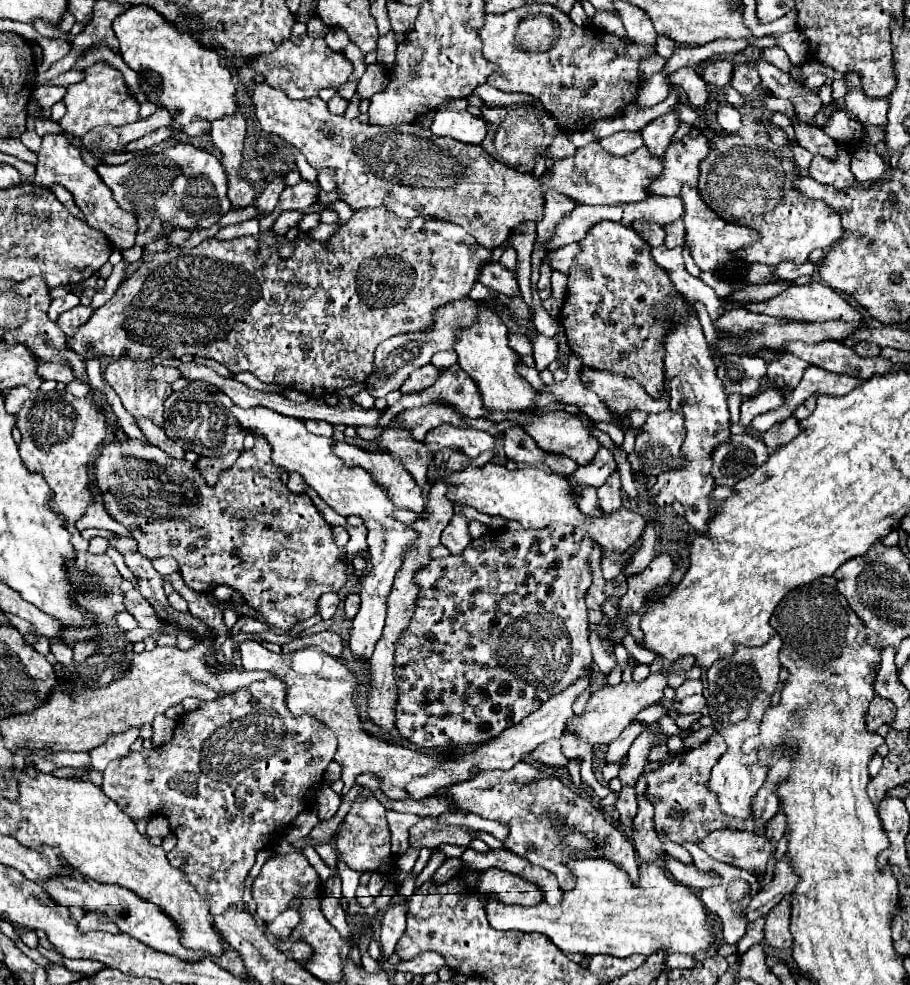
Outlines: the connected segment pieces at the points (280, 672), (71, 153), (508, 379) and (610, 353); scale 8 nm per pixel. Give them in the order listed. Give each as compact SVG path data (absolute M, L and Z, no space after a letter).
M246 639L240 651L242 651L242 667L246 671L256 671L256 669L272 671L276 673L278 679L282 679L288 685L286 703L292 715L308 713L320 719L324 725L336 727L336 735L340 735L336 761L342 763L344 767L342 769L344 789L340 793L342 798L354 785L356 775L364 771L372 771L380 777L380 785L386 797L394 801L408 799L406 785L414 777L422 777L430 769L442 767L452 757L450 753L444 753L444 751L424 751L418 747L408 747L408 745L374 737L372 733L368 733L362 727L362 717L360 717L362 709L358 705L358 697L362 695L362 681L346 665L340 665L340 661L324 653L320 647L306 647L284 655L284 653L272 653L266 647L262 647L258 641Z
M48 133L42 137L42 147L38 151L38 165L36 165L34 183L40 187L52 187L52 185L66 187L74 195L76 205L84 211L86 223L90 227L102 231L114 249L124 251L124 249L130 249L134 245L136 217L132 213L124 211L122 207L118 207L118 203L112 199L112 191L100 181L100 175L96 173L96 169L86 165L80 159L78 147L74 147L62 133L58 133L58 135Z
M482 309L478 313L478 323L470 329L464 329L458 335L454 351L458 353L460 367L472 377L478 385L478 391L484 401L484 409L488 413L524 413L536 403L536 389L518 373L522 365L520 355L508 345L508 329L502 319L496 317L490 309Z
M612 221L598 223L592 227L592 231L588 231L580 245L582 251L568 275L568 295L560 313L564 331L568 331L568 347L582 359L584 365L636 379L648 391L648 395L660 399L666 393L664 339L668 337L668 331L672 331L672 323L684 321L690 317L690 313L696 313L694 305L680 291L676 291L668 271L654 263L650 255L652 247L638 237L632 227Z

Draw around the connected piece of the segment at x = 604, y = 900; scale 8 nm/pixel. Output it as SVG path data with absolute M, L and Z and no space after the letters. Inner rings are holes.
M580 859L572 861L572 873L578 877L578 883L572 891L564 893L564 901L558 907L550 907L548 903L538 903L536 907L516 907L516 905L502 905L492 895L488 903L488 921L494 929L516 929L516 931L536 931L552 939L556 947L564 953L582 953L582 955L614 955L614 957L628 957L628 955L652 955L658 949L666 953L686 953L692 957L706 955L718 949L716 943L716 917L710 915L696 895L694 889L668 879L662 867L654 863L640 863L640 885L632 887L630 877L618 869L614 863L606 859Z

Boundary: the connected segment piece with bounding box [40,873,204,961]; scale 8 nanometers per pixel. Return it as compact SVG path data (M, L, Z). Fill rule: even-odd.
M72 873L72 879L68 879L68 875L64 875L64 879L52 879L52 883L40 883L40 885L60 905L66 905L66 907L76 905L76 907L82 907L84 911L100 911L110 921L114 921L122 933L128 933L128 935L140 939L142 943L146 943L148 947L154 947L156 951L176 955L184 961L202 959L204 951L194 951L194 949L188 949L182 945L182 931L178 929L178 923L170 915L166 915L158 905L134 895L134 891L130 891L130 889L124 889L118 885L104 885L104 883L94 881L94 879L74 875L74 873Z

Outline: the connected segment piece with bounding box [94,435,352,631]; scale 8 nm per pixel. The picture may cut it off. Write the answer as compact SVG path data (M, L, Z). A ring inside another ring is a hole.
M258 435L256 437L256 443L250 451L244 451L236 463L222 471L218 475L218 483L216 485L208 485L202 477L202 473L198 471L198 467L194 467L192 463L188 461L178 461L174 457L170 457L168 453L164 453L162 449L154 447L154 445L146 445L146 443L140 443L136 439L126 439L126 441L120 441L120 443L108 443L102 447L102 453L100 453L100 459L96 459L94 463L94 473L96 473L96 489L106 497L104 499L104 505L108 509L108 513L120 521L124 527L130 529L132 537L136 539L138 543L138 551L142 555L146 555L150 561L158 559L158 557L164 557L164 555L170 555L174 557L178 563L180 563L180 573L186 581L188 587L192 587L194 591L200 591L200 593L208 593L208 591L214 591L214 587L218 585L230 585L232 589L236 589L244 601L248 605L254 605L254 609L258 609L262 613L262 619L266 623L270 623L272 627L276 629L282 629L282 631L288 631L292 629L298 621L306 621L310 617L316 615L318 611L318 601L324 593L332 591L332 593L340 593L340 589L346 585L348 577L350 577L350 569L352 569L352 559L348 559L348 553L344 547L338 547L334 543L334 535L332 535L332 527L324 521L322 513L318 513L316 505L312 503L310 495L306 493L292 493L286 483L282 483L280 475L284 473L282 467L276 467L274 461L272 461L272 447L268 447L266 443L266 437L264 435Z

